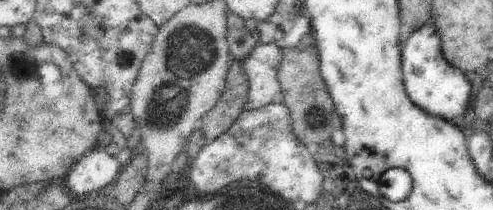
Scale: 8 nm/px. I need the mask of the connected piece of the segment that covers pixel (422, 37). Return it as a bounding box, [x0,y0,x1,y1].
[402,22,471,121]

